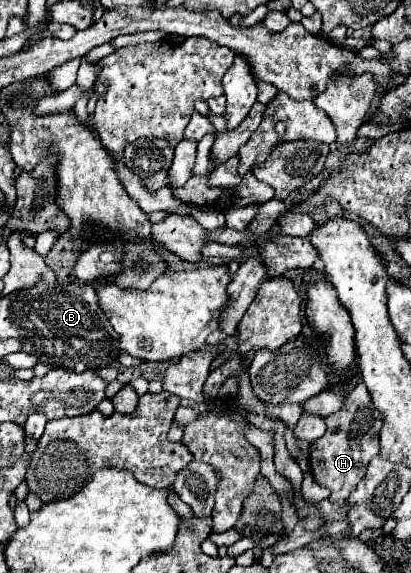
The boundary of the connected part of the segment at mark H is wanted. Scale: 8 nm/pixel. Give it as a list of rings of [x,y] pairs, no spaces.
[[[360,382],[356,384],[342,406],[342,410],[334,412],[326,418],[326,434],[314,442],[314,448],[310,444],[310,472],[314,480],[320,486],[326,486],[330,490],[330,502],[336,506],[346,506],[348,496],[356,490],[358,482],[366,474],[366,466],[372,456],[380,452],[380,428],[382,428],[382,414],[374,408],[368,388]]]

